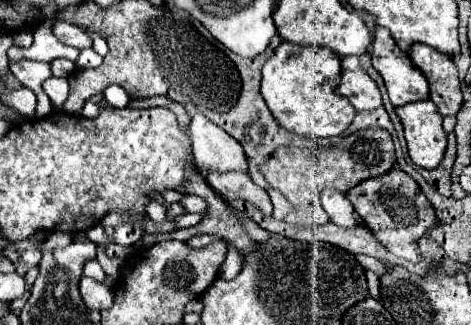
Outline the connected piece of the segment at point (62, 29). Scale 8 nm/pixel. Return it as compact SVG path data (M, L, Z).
M55 21L53 33L55 33L55 37L61 43L71 45L71 47L77 47L77 49L85 49L85 47L91 47L93 45L89 33L83 27L73 25L73 23L67 23L67 21Z

